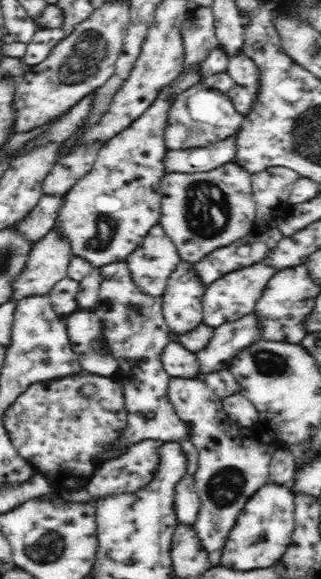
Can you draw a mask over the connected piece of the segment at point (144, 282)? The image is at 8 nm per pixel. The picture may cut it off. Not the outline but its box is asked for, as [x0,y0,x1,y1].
[126,223,180,297]

